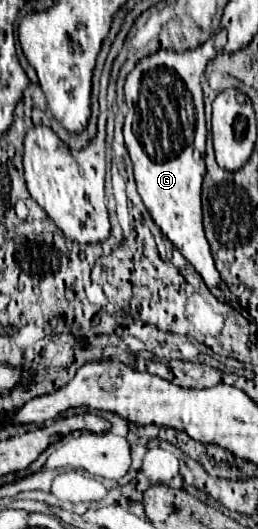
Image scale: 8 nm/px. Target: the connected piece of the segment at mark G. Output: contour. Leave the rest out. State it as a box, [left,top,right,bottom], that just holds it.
[123,40,237,305]

